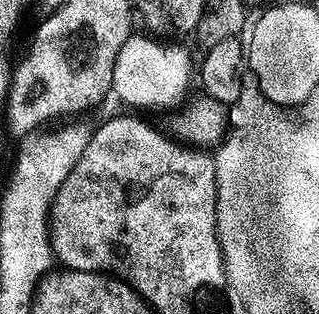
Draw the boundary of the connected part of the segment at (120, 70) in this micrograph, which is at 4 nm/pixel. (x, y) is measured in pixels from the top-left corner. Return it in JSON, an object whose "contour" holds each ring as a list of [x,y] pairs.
{"contour":[[[131,34],[124,46],[120,46],[120,54],[116,54],[113,95],[134,108],[177,109],[187,99],[186,91],[190,88],[190,56],[180,45],[174,44],[178,42],[163,42],[141,35]]]}

